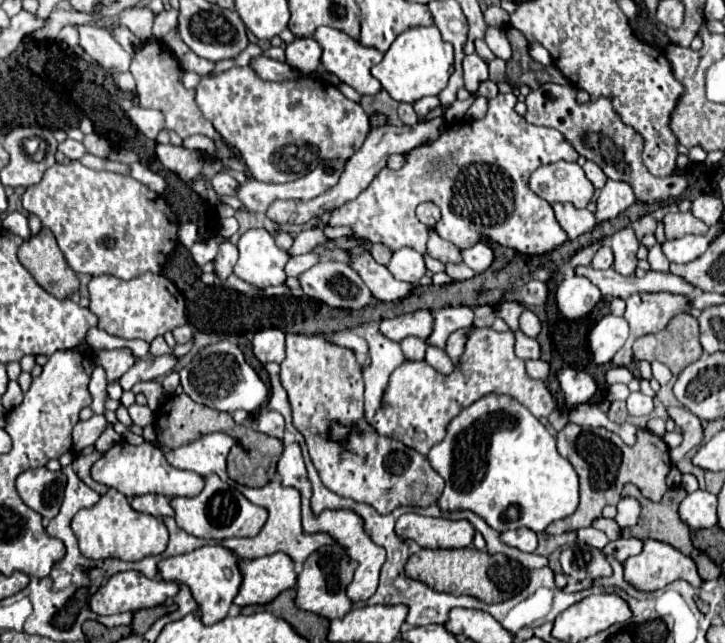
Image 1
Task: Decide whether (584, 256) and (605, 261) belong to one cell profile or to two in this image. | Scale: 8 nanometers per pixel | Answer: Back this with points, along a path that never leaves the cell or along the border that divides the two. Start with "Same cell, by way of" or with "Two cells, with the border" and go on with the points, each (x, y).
Two cells, with the border (591, 266), (592, 259), (594, 258), (594, 255), (598, 252), (598, 249), (600, 249), (600, 247), (603, 245), (604, 240)

